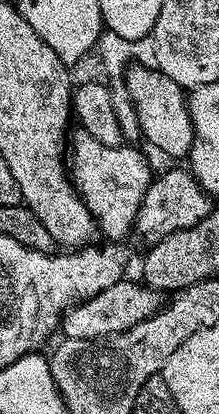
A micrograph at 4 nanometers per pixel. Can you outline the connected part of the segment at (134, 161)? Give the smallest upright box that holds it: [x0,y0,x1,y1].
[70,129,154,241]

